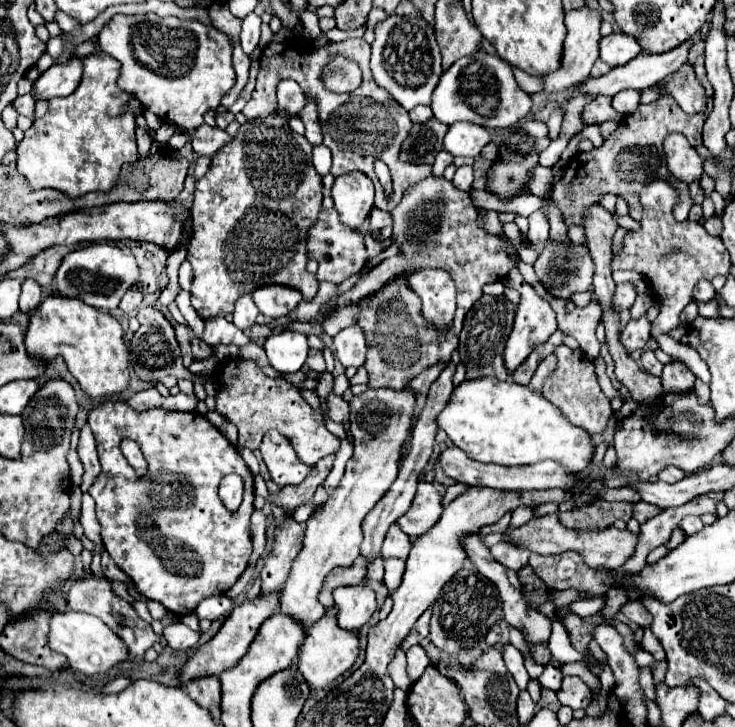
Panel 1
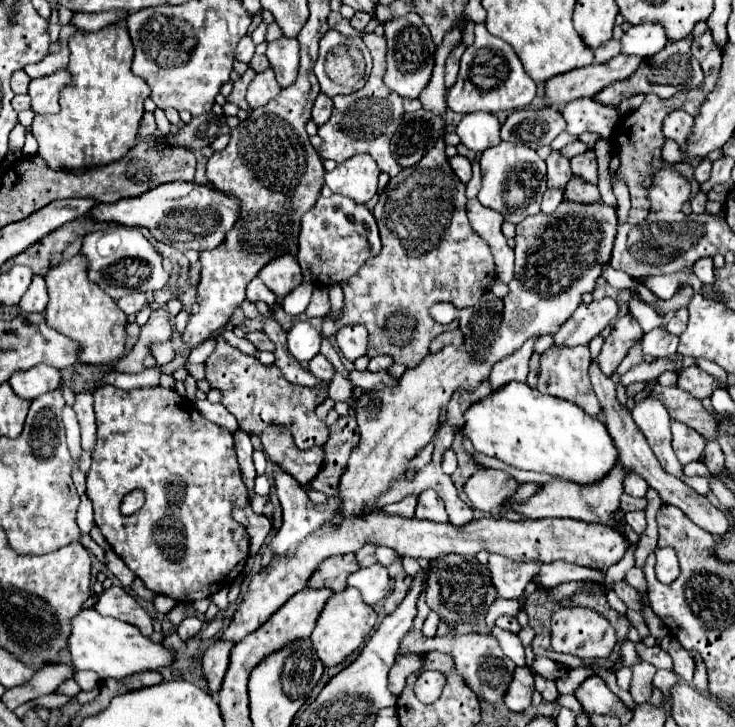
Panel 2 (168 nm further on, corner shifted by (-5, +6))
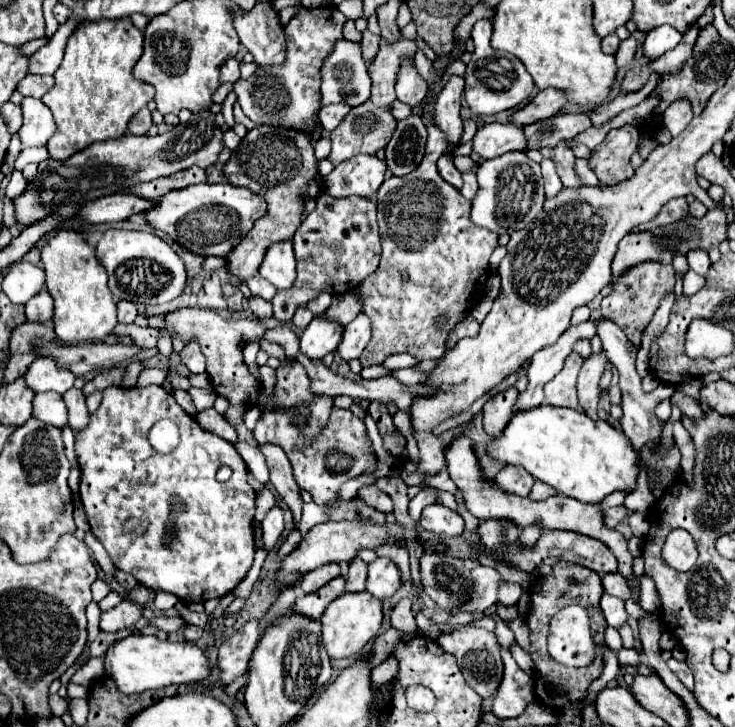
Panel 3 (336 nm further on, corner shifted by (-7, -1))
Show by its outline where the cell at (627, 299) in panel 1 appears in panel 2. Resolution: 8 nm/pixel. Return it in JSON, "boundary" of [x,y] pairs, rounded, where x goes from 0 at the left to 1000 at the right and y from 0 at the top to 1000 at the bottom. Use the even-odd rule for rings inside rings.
{"boundary":[[[827,407],[803,418],[792,418],[781,429],[781,435],[776,435],[776,440],[770,440],[770,446],[765,446],[765,451],[754,459],[754,470],[770,476],[800,473],[827,446],[833,446],[841,437],[841,432],[844,418]]]}

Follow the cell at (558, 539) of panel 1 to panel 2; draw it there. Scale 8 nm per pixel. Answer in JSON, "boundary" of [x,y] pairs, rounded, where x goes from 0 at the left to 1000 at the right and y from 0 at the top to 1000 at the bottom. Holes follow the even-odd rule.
{"boundary":[[[503,704],[503,710],[487,715],[468,715],[457,732],[430,732],[422,735],[395,765],[381,765],[370,770],[359,784],[354,784],[343,801],[337,803],[337,814],[332,817],[310,867],[299,875],[299,880],[310,880],[324,886],[337,872],[351,867],[378,836],[384,836],[403,814],[416,809],[416,801],[427,790],[427,784],[449,765],[487,759],[498,743],[509,743],[514,751],[536,754],[544,765],[566,768],[574,779],[577,770],[593,770],[607,762],[626,762],[626,765],[648,765],[653,757],[678,759],[697,770],[735,770],[735,773],[778,773],[786,779],[800,779],[811,784],[824,784],[838,776],[852,754],[857,751],[854,740],[833,724],[808,721],[808,718],[789,718],[781,713],[713,713],[705,718],[680,713],[656,713],[634,726],[618,726],[615,721],[593,721],[585,715],[547,715],[544,710],[531,710],[517,704]]]}

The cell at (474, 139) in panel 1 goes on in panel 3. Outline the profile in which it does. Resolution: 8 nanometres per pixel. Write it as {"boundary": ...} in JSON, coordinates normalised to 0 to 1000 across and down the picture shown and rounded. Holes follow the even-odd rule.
{"boundary":[[[661,169],[645,188],[645,210],[656,219],[680,216],[694,208],[713,208],[716,186],[713,177],[697,169]]]}

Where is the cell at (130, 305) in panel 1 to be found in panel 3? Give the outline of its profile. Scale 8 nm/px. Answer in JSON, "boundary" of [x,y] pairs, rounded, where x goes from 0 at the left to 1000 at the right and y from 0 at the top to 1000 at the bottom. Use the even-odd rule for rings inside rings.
{"boundary":[[[161,414],[161,444],[180,444],[188,433],[188,425],[177,414]]]}

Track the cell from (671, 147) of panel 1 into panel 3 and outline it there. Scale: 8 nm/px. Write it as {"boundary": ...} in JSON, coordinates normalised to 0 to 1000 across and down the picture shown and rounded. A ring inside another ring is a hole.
{"boundary":[[[920,136],[903,153],[903,172],[909,175],[914,188],[920,188],[925,180],[931,180],[936,175],[941,161],[944,161],[944,155],[941,155],[941,147],[939,147],[939,139],[936,136]]]}

